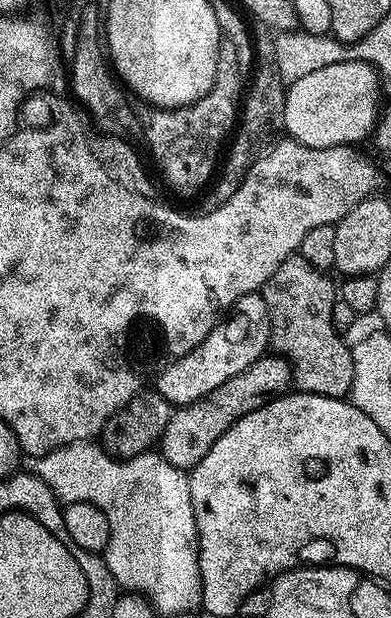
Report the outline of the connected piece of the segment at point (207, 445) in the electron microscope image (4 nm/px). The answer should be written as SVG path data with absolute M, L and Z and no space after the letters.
M266 355L255 359L251 367L239 371L239 375L231 375L223 387L215 387L215 391L203 399L170 412L169 422L159 442L161 456L177 469L192 471L199 459L203 459L203 455L207 455L207 451L211 451L216 441L239 419L243 419L243 415L251 415L251 411L259 411L259 407L271 403L277 397L284 397L292 385L293 373L284 357Z

